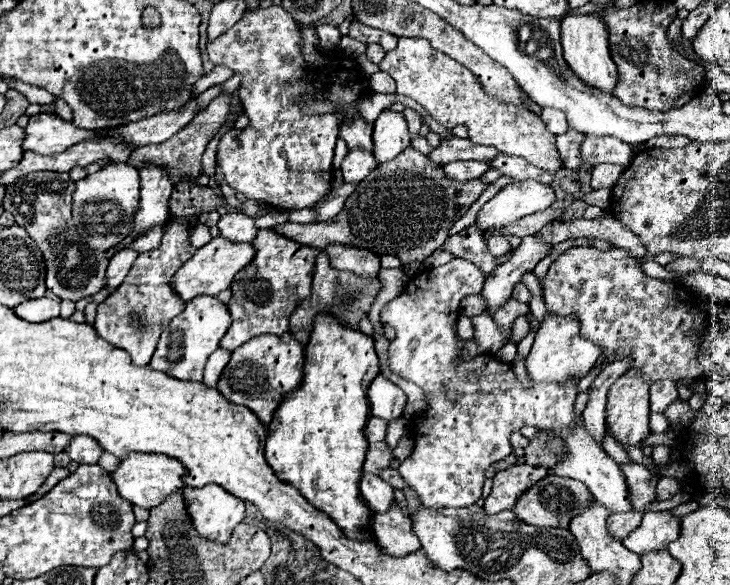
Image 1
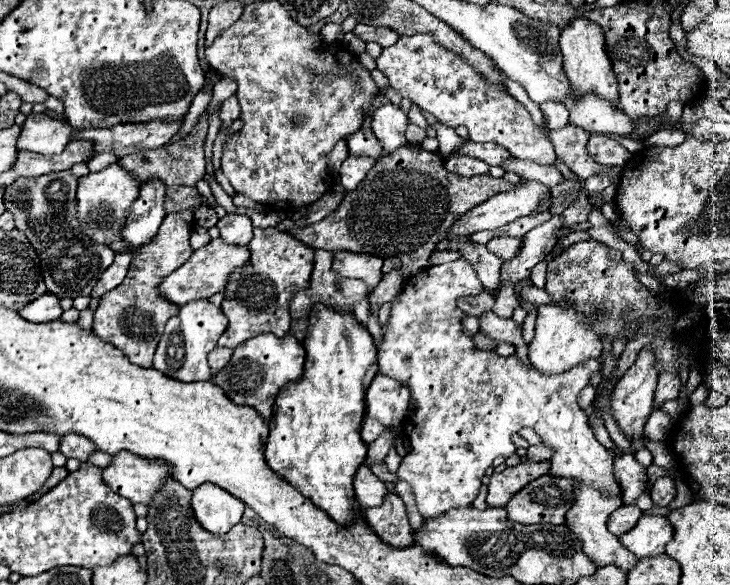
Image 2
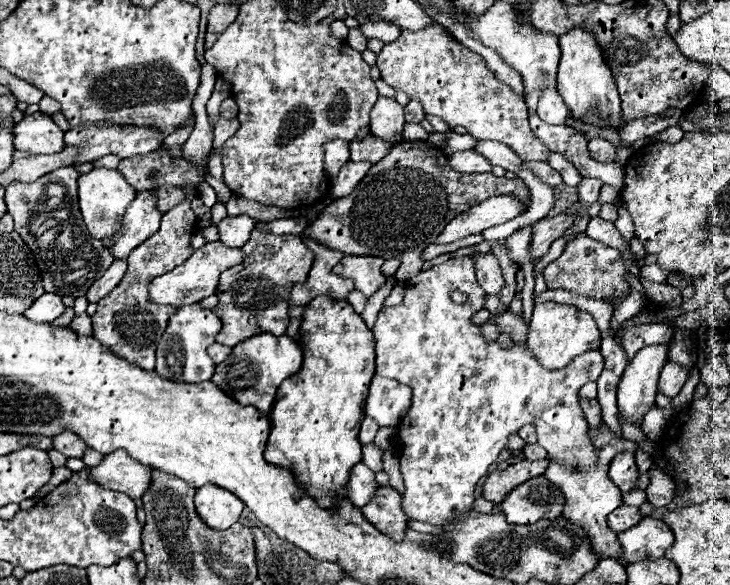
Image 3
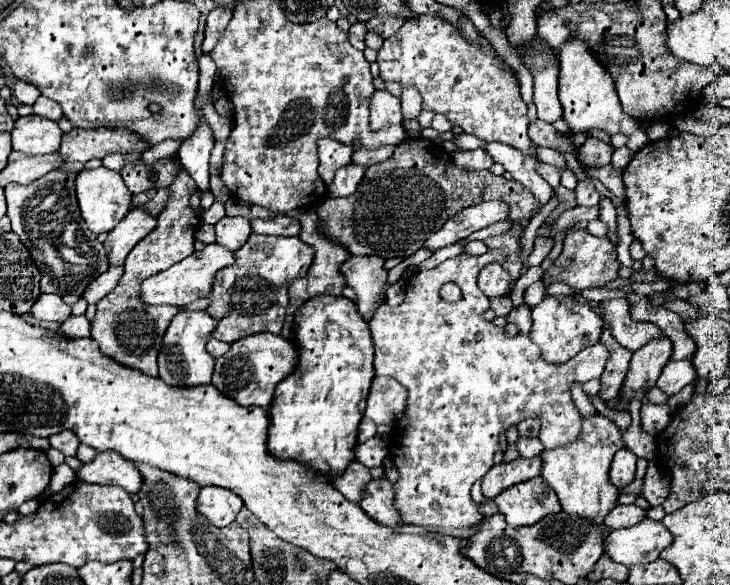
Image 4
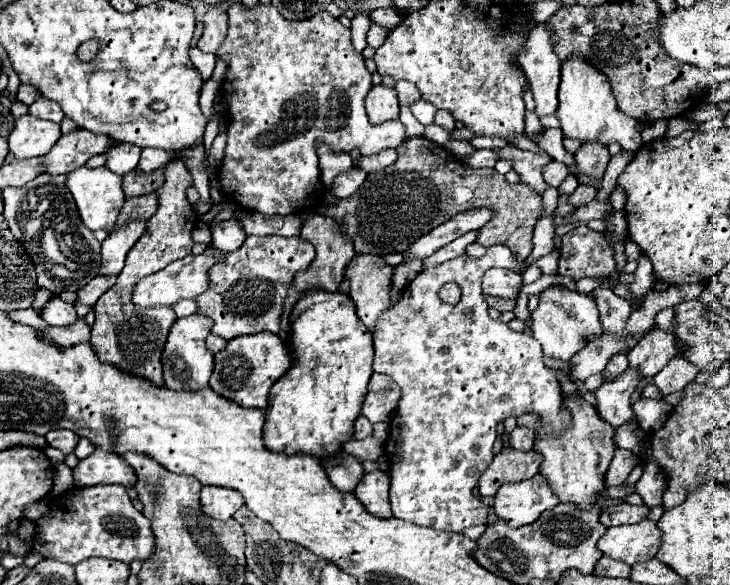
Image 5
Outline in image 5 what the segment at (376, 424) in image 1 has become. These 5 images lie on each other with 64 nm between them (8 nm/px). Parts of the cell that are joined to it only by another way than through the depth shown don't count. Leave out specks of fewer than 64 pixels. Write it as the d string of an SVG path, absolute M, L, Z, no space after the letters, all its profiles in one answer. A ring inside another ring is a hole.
M360 416L360 418L356 420L356 424L354 424L354 438L356 438L356 440L364 440L364 438L370 436L370 434L372 434L372 422L366 420L364 416Z

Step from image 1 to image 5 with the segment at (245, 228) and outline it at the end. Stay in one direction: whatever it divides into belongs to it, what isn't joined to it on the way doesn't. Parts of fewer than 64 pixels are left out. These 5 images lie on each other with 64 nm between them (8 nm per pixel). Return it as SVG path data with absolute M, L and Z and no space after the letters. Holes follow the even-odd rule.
M230 218L230 220L220 220L214 224L212 228L212 246L224 250L224 252L234 252L238 250L244 240L246 240L246 232L242 228L242 224L236 220L236 218Z

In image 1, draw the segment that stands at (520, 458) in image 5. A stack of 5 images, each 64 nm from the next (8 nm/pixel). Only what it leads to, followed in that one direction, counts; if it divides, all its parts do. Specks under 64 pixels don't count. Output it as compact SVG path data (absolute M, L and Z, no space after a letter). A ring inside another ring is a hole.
M528 464L522 466L510 466L508 470L498 472L492 480L492 492L486 498L484 504L484 512L486 514L496 514L502 510L512 510L516 506L516 502L520 500L518 496L522 496L526 490L530 490L538 480L546 478L548 470L544 468L534 468Z

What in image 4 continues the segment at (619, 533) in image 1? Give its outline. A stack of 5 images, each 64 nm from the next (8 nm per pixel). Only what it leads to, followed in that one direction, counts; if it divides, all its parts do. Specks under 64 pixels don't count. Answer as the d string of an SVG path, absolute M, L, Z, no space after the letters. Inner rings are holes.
M620 504L618 508L614 508L612 512L608 512L608 516L604 518L604 524L610 530L620 530L620 528L628 528L634 526L638 522L642 522L646 518L646 512L642 508L638 508L636 504Z

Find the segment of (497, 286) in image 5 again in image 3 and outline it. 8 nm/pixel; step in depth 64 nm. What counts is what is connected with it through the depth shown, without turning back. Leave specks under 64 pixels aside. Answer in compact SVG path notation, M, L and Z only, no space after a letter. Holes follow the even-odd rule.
M472 254L472 260L476 266L478 284L484 288L484 292L486 294L500 292L504 284L504 276L498 258L494 254Z

